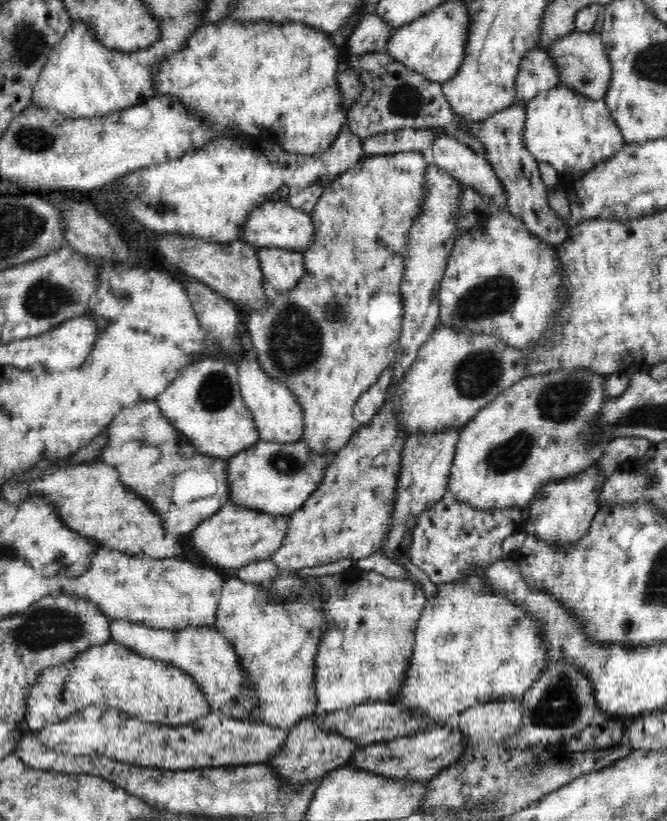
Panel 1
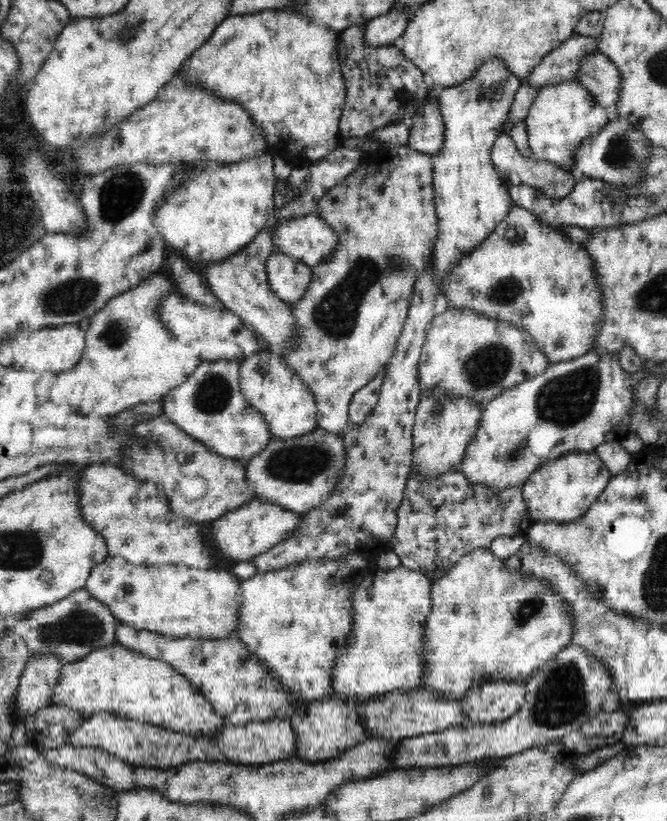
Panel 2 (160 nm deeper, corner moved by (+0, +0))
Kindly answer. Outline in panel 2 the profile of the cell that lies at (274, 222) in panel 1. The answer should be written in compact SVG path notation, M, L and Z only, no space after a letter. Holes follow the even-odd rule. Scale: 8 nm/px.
M317 213L302 215L275 230L275 250L314 268L333 257L339 245L334 229Z

